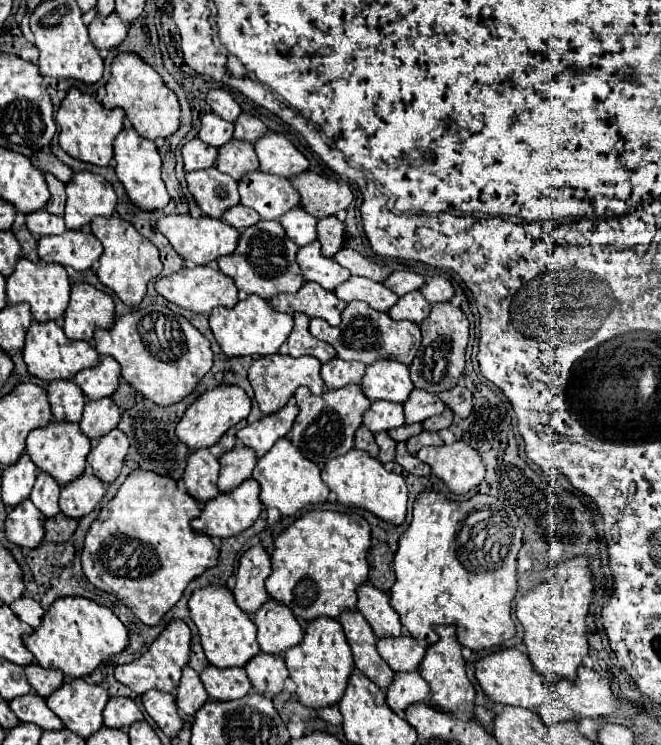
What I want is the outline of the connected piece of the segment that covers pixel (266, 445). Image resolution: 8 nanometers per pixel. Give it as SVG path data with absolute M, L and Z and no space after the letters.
M287 403L283 409L279 409L277 413L265 415L259 421L243 427L237 431L237 441L245 447L255 449L257 457L265 455L277 439L285 437L291 429L293 419L297 417L297 405L295 403Z

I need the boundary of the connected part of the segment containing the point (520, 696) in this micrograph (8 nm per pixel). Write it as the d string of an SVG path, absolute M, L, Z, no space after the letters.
M507 647L507 649L495 651L495 653L479 659L475 663L475 679L489 699L499 701L503 705L537 709L541 703L545 703L545 699L551 699L551 695L549 695L551 683L547 681L545 675L541 675L533 669L527 653L517 647Z

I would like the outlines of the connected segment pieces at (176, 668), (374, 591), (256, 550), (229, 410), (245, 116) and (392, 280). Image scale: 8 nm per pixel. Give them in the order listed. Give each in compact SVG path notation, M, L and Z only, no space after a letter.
M173 619L163 633L151 643L149 651L145 651L139 659L125 663L125 665L115 665L115 679L133 689L135 693L143 695L149 689L159 689L159 691L173 691L179 683L181 669L187 665L189 659L189 643L191 643L191 633L185 621Z
M367 581L357 587L357 597L357 609L371 623L377 637L401 635L399 613L389 605L389 595L385 591L377 589L375 585L371 585L371 581Z
M255 545L241 555L239 567L235 573L237 585L233 589L233 595L235 595L237 605L243 611L253 613L269 599L265 583L263 583L269 571L271 571L271 559L269 559L269 553L261 545Z
M219 385L211 391L205 391L195 403L191 403L177 423L177 437L189 447L189 449L201 449L211 447L219 441L219 437L237 421L245 419L251 411L251 401L247 393L237 385Z
M241 113L237 123L235 123L233 137L235 139L245 139L249 143L255 143L265 131L267 131L267 127L265 127L265 123L261 119L253 117L251 113Z
M395 271L383 281L383 285L389 287L391 291L395 291L399 297L409 293L409 291L419 289L423 283L425 283L425 277L417 275L417 273L411 273L411 271Z

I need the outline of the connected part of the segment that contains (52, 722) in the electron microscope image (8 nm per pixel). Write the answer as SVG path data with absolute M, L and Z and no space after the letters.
M21 695L13 701L9 701L9 707L13 709L13 713L19 717L19 721L27 721L27 723L35 723L41 729L61 729L63 723L61 719L47 707L45 699L41 699L39 695Z

